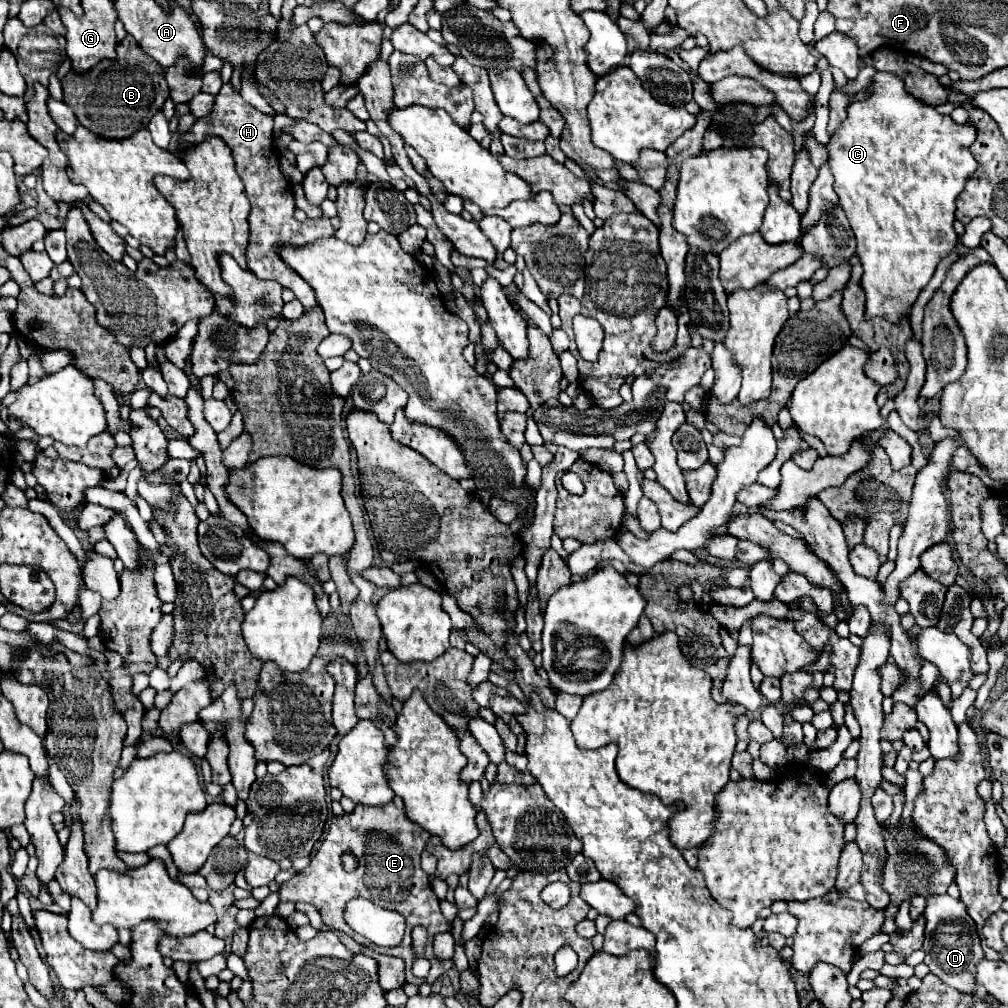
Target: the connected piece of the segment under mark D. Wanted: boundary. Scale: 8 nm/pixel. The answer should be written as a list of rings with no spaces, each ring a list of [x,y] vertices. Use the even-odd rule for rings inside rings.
[[[933,894],[927,898],[925,906],[925,940],[923,940],[923,950],[925,950],[925,964],[929,970],[941,978],[945,984],[957,988],[963,994],[975,996],[973,988],[977,986],[975,974],[977,974],[977,964],[985,958],[981,950],[981,940],[977,936],[975,922],[963,908],[961,900],[955,900],[947,894]]]

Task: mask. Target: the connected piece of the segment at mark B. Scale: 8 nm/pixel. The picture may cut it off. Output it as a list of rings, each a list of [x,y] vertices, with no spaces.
[[[131,34],[117,44],[117,60],[101,60],[87,74],[71,70],[61,84],[65,92],[63,100],[75,110],[79,124],[101,138],[113,140],[129,138],[139,128],[145,128],[153,112],[157,112],[169,96],[165,70],[143,52]]]

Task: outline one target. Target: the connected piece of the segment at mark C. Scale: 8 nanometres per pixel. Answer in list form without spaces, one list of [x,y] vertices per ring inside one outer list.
[[[877,72],[873,76],[873,84],[871,84],[871,98],[863,100],[863,102],[853,102],[847,106],[847,120],[843,122],[843,126],[837,130],[837,134],[831,138],[827,152],[829,152],[829,164],[831,164],[831,172],[835,178],[835,192],[839,196],[839,206],[845,210],[847,220],[851,224],[851,230],[855,234],[857,240],[857,256],[861,260],[863,266],[863,276],[861,276],[861,288],[867,296],[867,310],[865,316],[867,318],[875,318],[881,316],[893,324],[899,324],[901,318],[907,318],[911,312],[911,306],[915,304],[919,292],[927,286],[927,282],[931,280],[937,264],[941,258],[945,258],[951,250],[955,250],[959,236],[953,230],[953,220],[955,220],[955,198],[957,194],[965,188],[967,180],[977,172],[977,162],[969,152],[969,146],[975,142],[975,128],[969,124],[955,124],[949,116],[937,114],[935,108],[931,106],[923,106],[917,98],[913,98],[911,94],[907,94],[907,90],[903,88],[903,82],[887,72]]]

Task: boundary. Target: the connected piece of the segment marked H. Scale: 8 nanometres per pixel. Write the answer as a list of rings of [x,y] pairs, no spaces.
[[[225,82],[221,92],[217,94],[215,106],[209,112],[209,116],[199,118],[193,128],[187,134],[187,142],[193,140],[203,140],[203,136],[213,134],[221,136],[227,146],[233,150],[235,166],[237,172],[245,184],[247,198],[251,202],[251,214],[247,218],[249,222],[249,246],[247,246],[247,266],[249,270],[263,280],[275,280],[281,286],[289,288],[295,298],[303,304],[305,312],[315,310],[315,294],[311,292],[311,286],[301,280],[291,268],[287,268],[279,256],[277,248],[279,244],[309,244],[315,238],[323,236],[333,236],[335,228],[331,226],[327,216],[321,218],[307,218],[305,222],[299,222],[293,212],[295,212],[295,200],[291,192],[291,184],[285,180],[285,176],[279,170],[279,152],[273,146],[273,116],[263,114],[255,110],[251,104],[243,100],[243,96],[233,88],[231,82]]]

